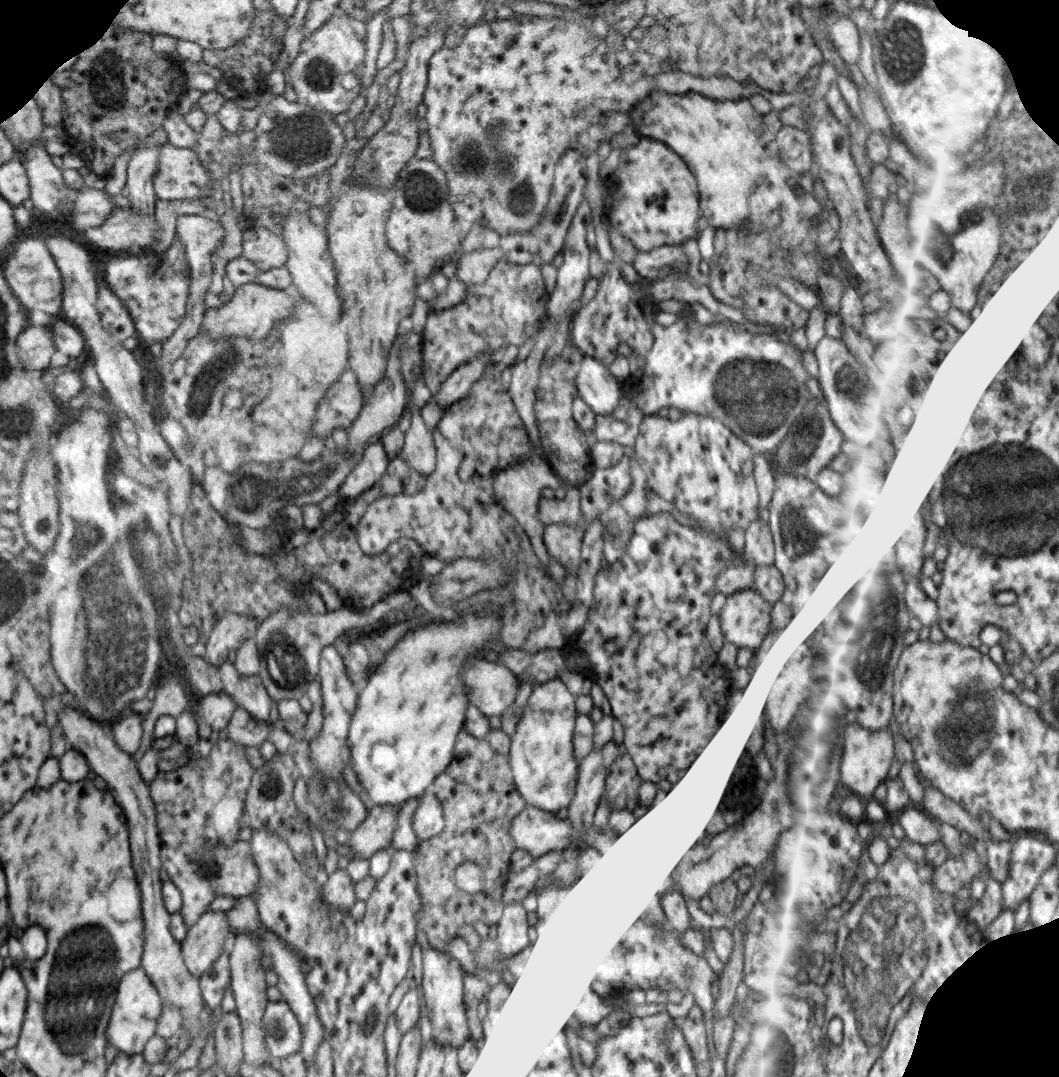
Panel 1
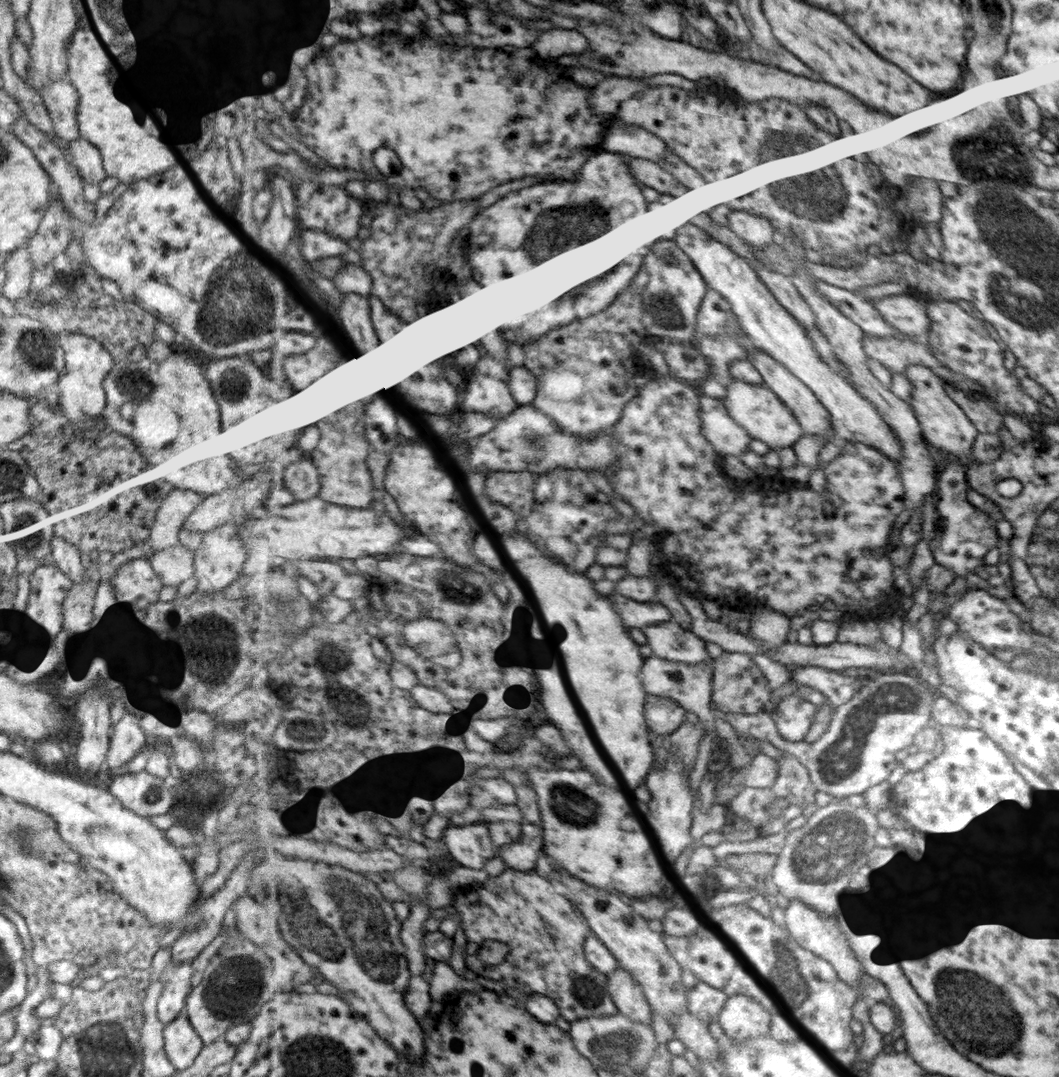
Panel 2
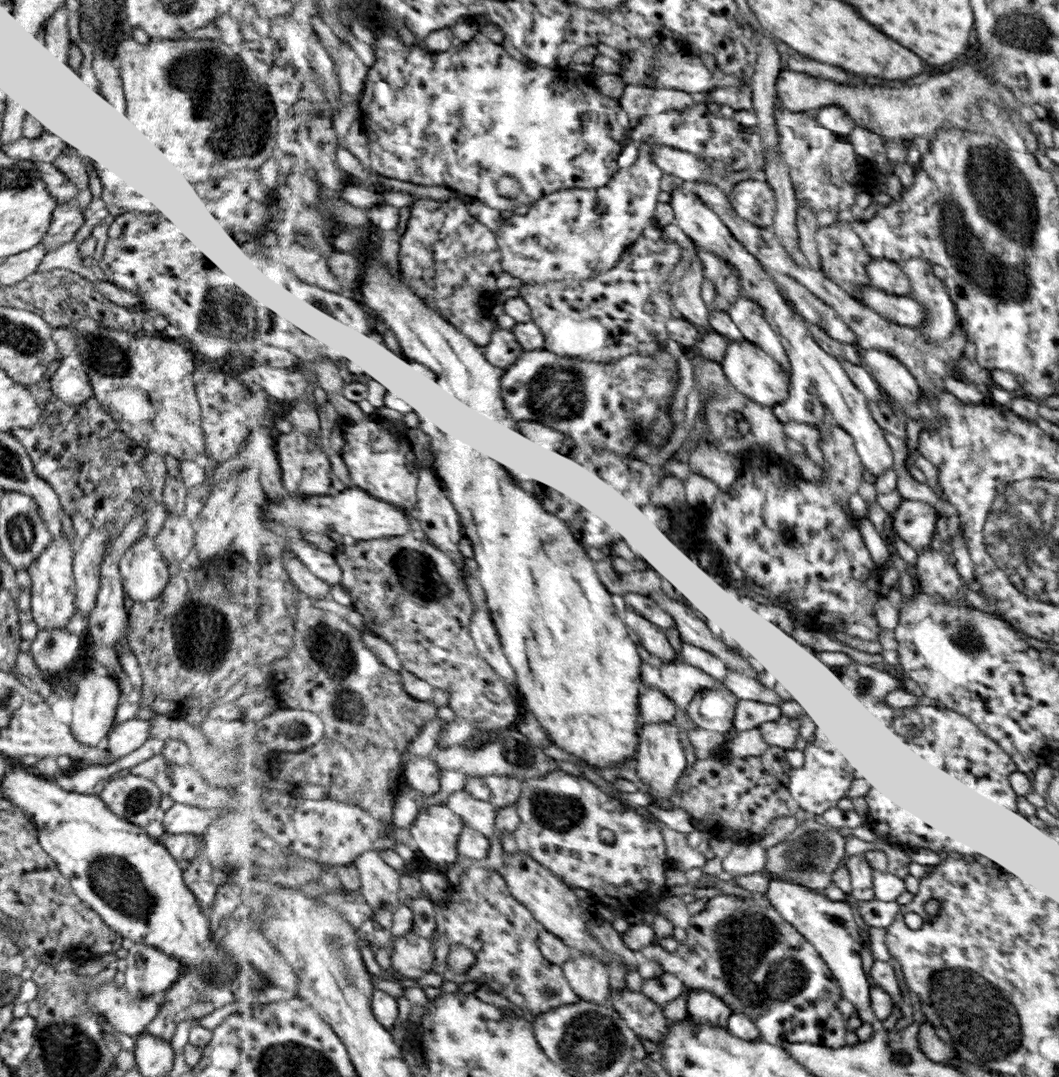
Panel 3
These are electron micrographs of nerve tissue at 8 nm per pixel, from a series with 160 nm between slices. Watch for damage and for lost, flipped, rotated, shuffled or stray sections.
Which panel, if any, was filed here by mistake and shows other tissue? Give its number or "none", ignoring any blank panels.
none

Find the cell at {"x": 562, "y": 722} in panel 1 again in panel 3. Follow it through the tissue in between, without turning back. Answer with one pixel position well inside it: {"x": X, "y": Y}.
{"x": 653, "y": 638}

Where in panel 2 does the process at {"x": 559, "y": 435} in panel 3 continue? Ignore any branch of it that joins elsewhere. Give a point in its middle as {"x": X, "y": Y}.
{"x": 517, "y": 489}

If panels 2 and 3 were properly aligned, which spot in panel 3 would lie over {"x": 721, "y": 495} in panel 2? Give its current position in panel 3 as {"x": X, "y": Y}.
{"x": 714, "y": 462}

